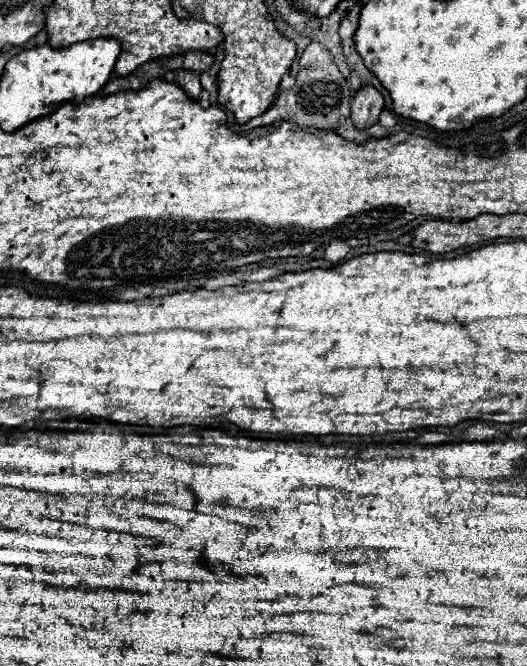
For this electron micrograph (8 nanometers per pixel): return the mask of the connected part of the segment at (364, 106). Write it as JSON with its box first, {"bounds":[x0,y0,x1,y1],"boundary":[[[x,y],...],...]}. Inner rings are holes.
{"bounds":[352,86,384,128],"boundary":[[[362,86],[352,98],[352,120],[358,128],[366,128],[378,122],[384,108],[384,98],[374,86]]]}

